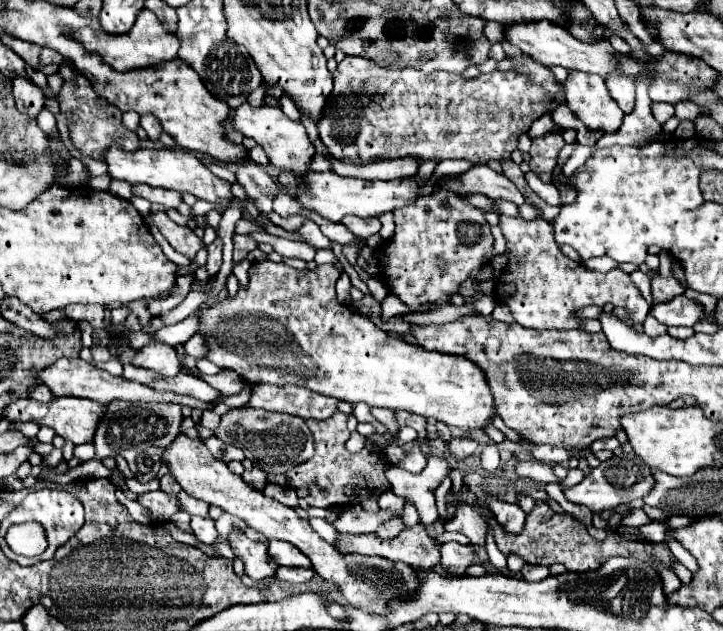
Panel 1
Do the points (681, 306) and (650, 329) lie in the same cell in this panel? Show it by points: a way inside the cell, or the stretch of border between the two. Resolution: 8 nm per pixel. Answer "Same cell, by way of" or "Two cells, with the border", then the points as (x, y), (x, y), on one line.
Two cells, with the border (649, 314), (652, 315), (652, 317), (655, 317), (656, 320), (658, 320), (660, 323), (668, 327)

